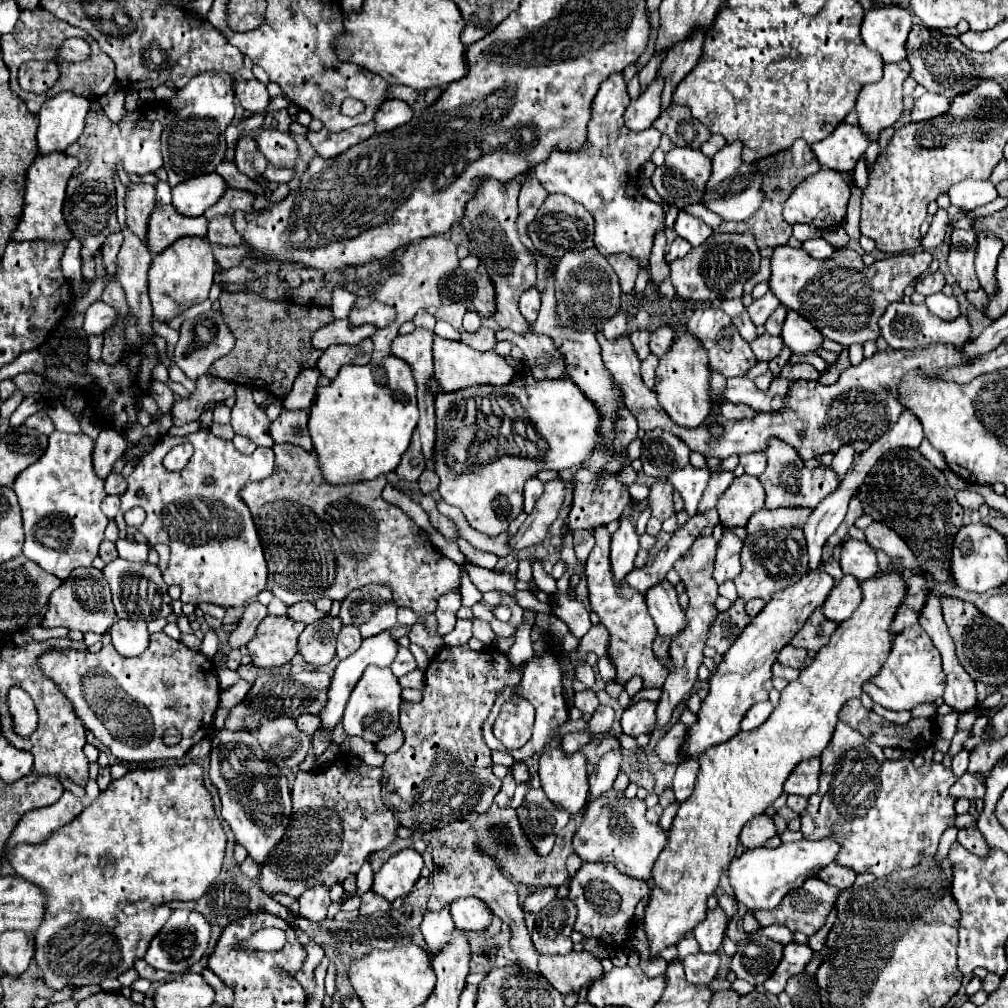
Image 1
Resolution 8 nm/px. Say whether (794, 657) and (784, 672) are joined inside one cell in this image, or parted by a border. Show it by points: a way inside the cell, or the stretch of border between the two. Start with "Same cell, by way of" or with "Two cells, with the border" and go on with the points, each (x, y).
Two cells, with the border (777, 661), (780, 662), (780, 664), (783, 664), (784, 666), (789, 666), (790, 668), (795, 668), (800, 671)

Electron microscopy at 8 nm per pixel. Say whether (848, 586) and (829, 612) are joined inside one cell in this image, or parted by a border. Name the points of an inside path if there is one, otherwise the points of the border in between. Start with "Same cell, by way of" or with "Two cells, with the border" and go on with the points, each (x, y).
Same cell, by way of (829, 611)

